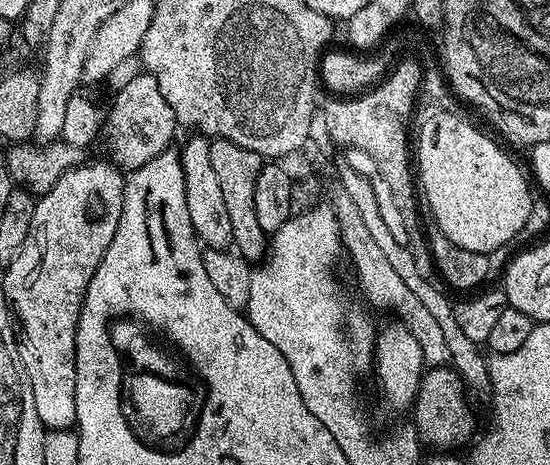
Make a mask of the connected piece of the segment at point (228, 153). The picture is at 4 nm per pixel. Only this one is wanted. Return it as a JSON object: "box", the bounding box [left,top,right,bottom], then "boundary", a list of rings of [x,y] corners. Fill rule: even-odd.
{"box":[208,138,270,260],"boundary":[[[221,138],[211,139],[208,147],[210,148],[210,165],[214,167],[214,172],[218,176],[218,184],[230,215],[232,246],[235,253],[249,260],[263,259],[267,255],[270,238],[265,234],[262,224],[258,224],[258,216],[254,212],[254,184],[261,168],[266,164],[265,159],[261,158],[258,152],[238,148],[238,144]]]}

